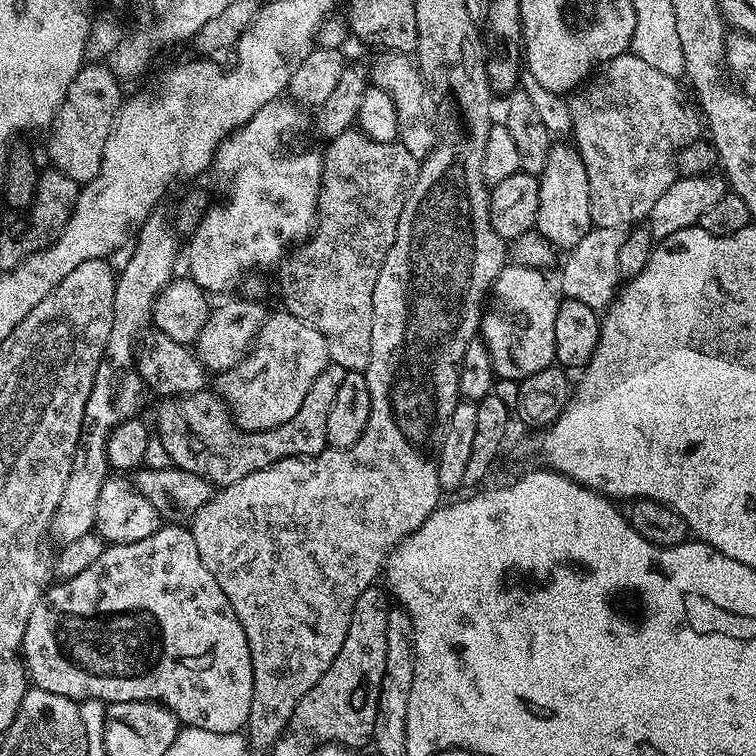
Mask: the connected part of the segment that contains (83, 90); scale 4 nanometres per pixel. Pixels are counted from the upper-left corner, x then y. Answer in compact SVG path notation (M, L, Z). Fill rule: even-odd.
M85 63L78 70L62 106L52 120L52 126L47 133L48 156L52 159L51 167L55 171L66 174L78 185L86 185L98 174L102 166L102 154L106 150L106 140L110 138L112 127L120 114L121 81L112 73L107 63Z

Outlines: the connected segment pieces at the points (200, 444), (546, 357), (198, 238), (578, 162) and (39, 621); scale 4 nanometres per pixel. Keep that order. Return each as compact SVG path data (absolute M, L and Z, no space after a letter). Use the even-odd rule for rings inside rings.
M329 363L322 374L314 378L314 386L310 386L306 398L302 398L298 414L294 414L290 422L282 422L282 426L270 428L267 432L245 432L237 428L228 405L212 390L161 399L156 408L154 432L166 448L171 467L198 474L214 486L233 484L246 478L246 474L254 474L254 470L262 470L279 460L291 456L307 458L325 451L329 447L327 422L345 373L346 369L342 366Z
M513 263L511 266L506 266L498 274L498 278L492 284L490 289L490 295L486 300L486 307L482 312L482 319L480 321L480 331L479 335L484 341L484 345L488 348L488 356L492 360L492 370L493 373L499 379L502 380L525 380L530 374L538 374L538 370L546 370L547 368L553 367L554 361L556 359L556 351L554 350L554 314L556 313L556 305L558 303L557 293L554 291L552 293L552 288L548 285L548 280L543 271L539 268L527 268L518 263Z
M277 98L271 100L266 106L262 106L262 110L258 110L258 114L254 114L254 118L250 118L250 122L246 122L236 132L231 132L224 141L220 143L220 148L216 152L214 161L214 172L217 172L222 179L228 183L228 197L221 204L216 204L207 209L200 224L195 232L191 233L190 240L192 242L186 246L186 256L188 252L188 272L187 275L193 280L197 286L203 288L205 293L224 292L227 288L232 288L241 283L249 274L256 274L259 268L275 269L277 265L285 259L286 253L289 251L288 243L291 240L295 242L304 242L311 237L316 227L316 217L318 215L316 207L318 206L318 198L320 197L320 183L322 182L322 174L324 173L324 157L319 151L316 152L292 152L288 153L284 149L284 143L291 138L295 132L300 132L304 127L309 126L310 120L304 117L305 109L301 105L293 102L288 98Z
M553 143L546 166L539 174L538 214L535 231L547 238L557 250L571 250L593 228L590 218L590 186L586 166L571 143Z
M179 524L161 526L150 538L142 538L142 542L105 547L104 553L98 558L98 562L94 562L94 566L86 566L86 570L82 570L82 574L74 578L53 583L34 606L30 622L26 622L23 652L23 663L35 687L50 690L50 694L62 694L77 702L103 700L105 705L110 705L135 700L155 700L169 708L181 725L198 730L214 730L214 734L240 732L250 718L250 702L254 698L254 670L246 634L226 594L222 594L218 582L214 582L214 574L210 574L210 570L202 566L202 558L198 558L198 546L194 546L191 531Z

